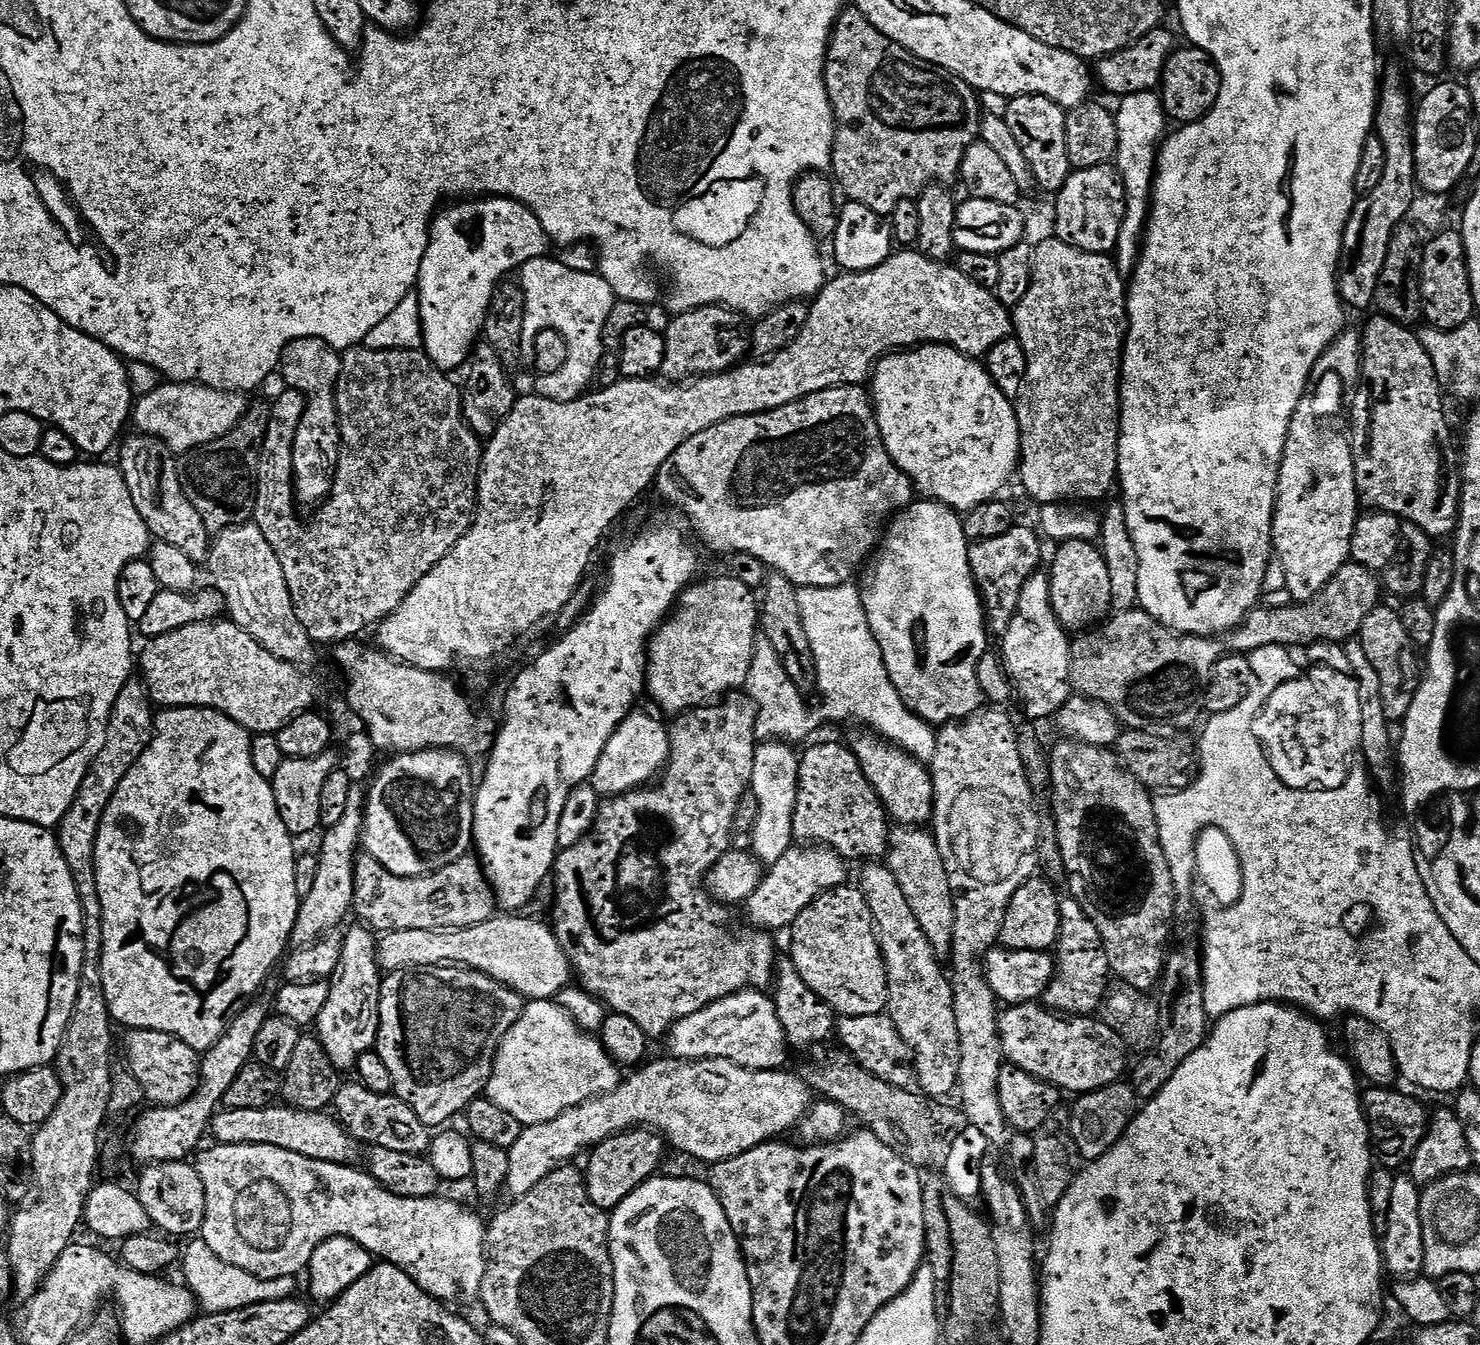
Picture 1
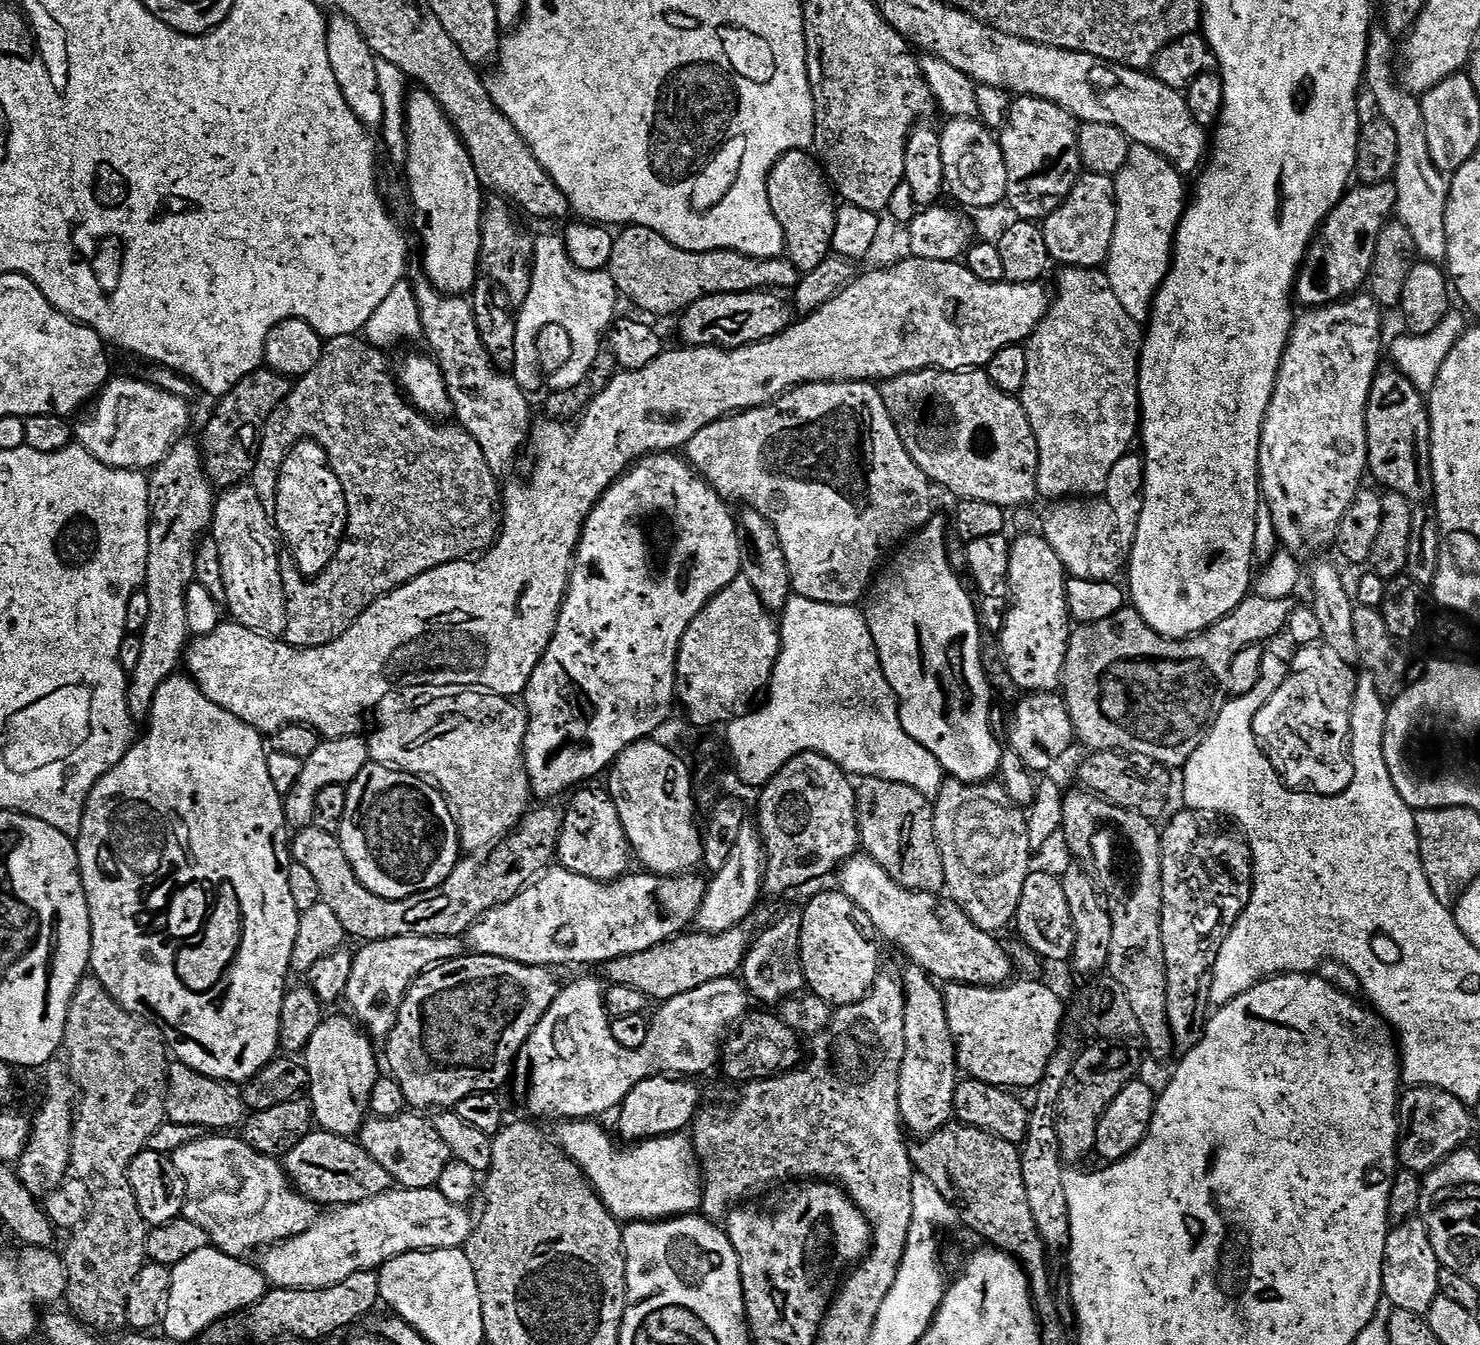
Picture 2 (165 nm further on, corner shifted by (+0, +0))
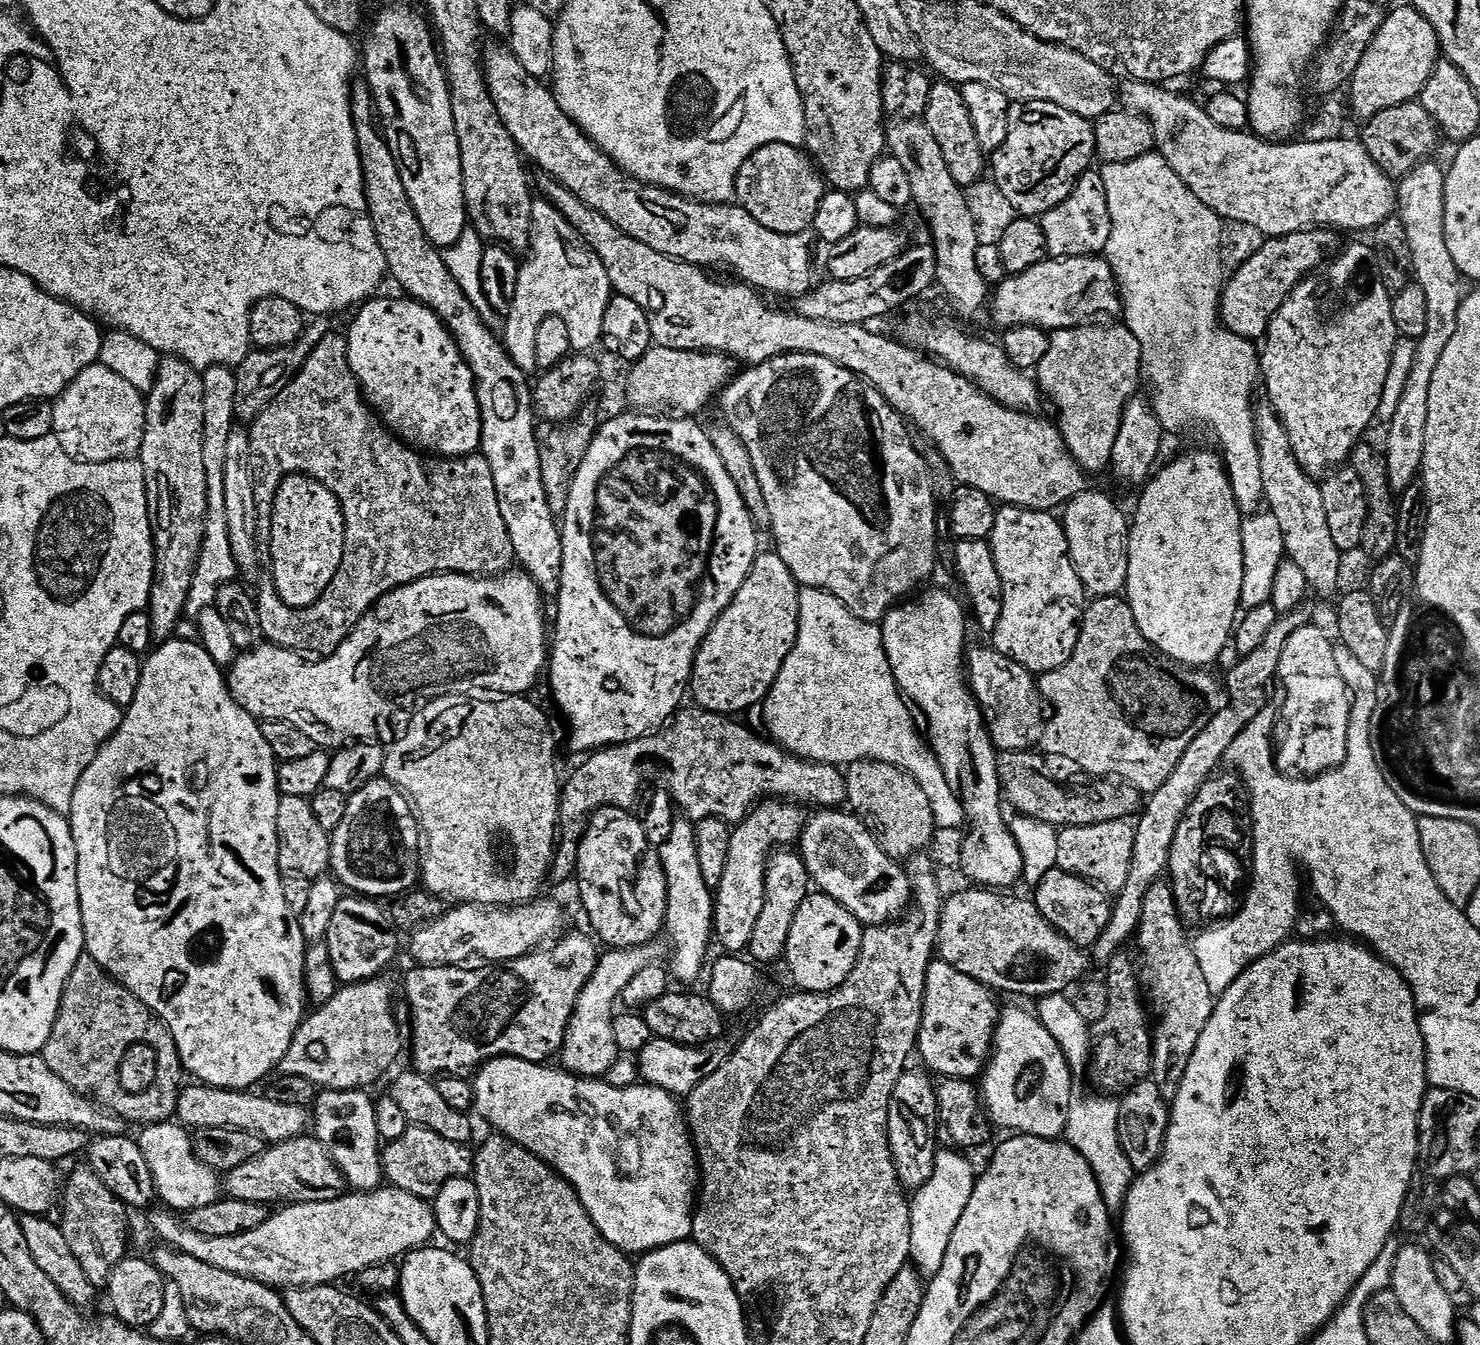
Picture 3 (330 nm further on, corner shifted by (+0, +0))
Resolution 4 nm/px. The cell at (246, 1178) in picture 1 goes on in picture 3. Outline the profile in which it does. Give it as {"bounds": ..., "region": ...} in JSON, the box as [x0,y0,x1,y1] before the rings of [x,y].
{"bounds":[138,1122,222,1214],"region":[[[165,1122],[163,1124],[149,1124],[139,1129],[138,1143],[142,1150],[142,1155],[146,1157],[146,1166],[150,1166],[150,1172],[154,1174],[156,1182],[156,1194],[162,1201],[165,1200],[167,1207],[177,1214],[187,1214],[201,1208],[210,1206],[215,1200],[221,1199],[222,1180],[218,1172],[210,1166],[200,1161],[195,1154],[193,1137],[189,1129],[179,1122]]]}

